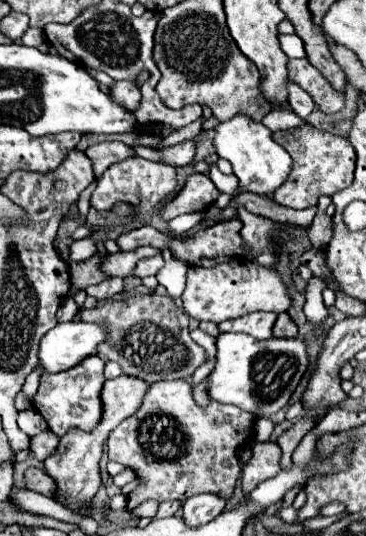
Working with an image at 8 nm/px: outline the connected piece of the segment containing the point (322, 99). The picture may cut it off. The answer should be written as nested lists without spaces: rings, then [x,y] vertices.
[[[289,60],[287,64],[289,80],[293,80],[297,86],[301,86],[317,104],[317,108],[325,114],[335,114],[343,108],[345,98],[341,92],[333,90],[329,82],[309,64],[303,60]]]

